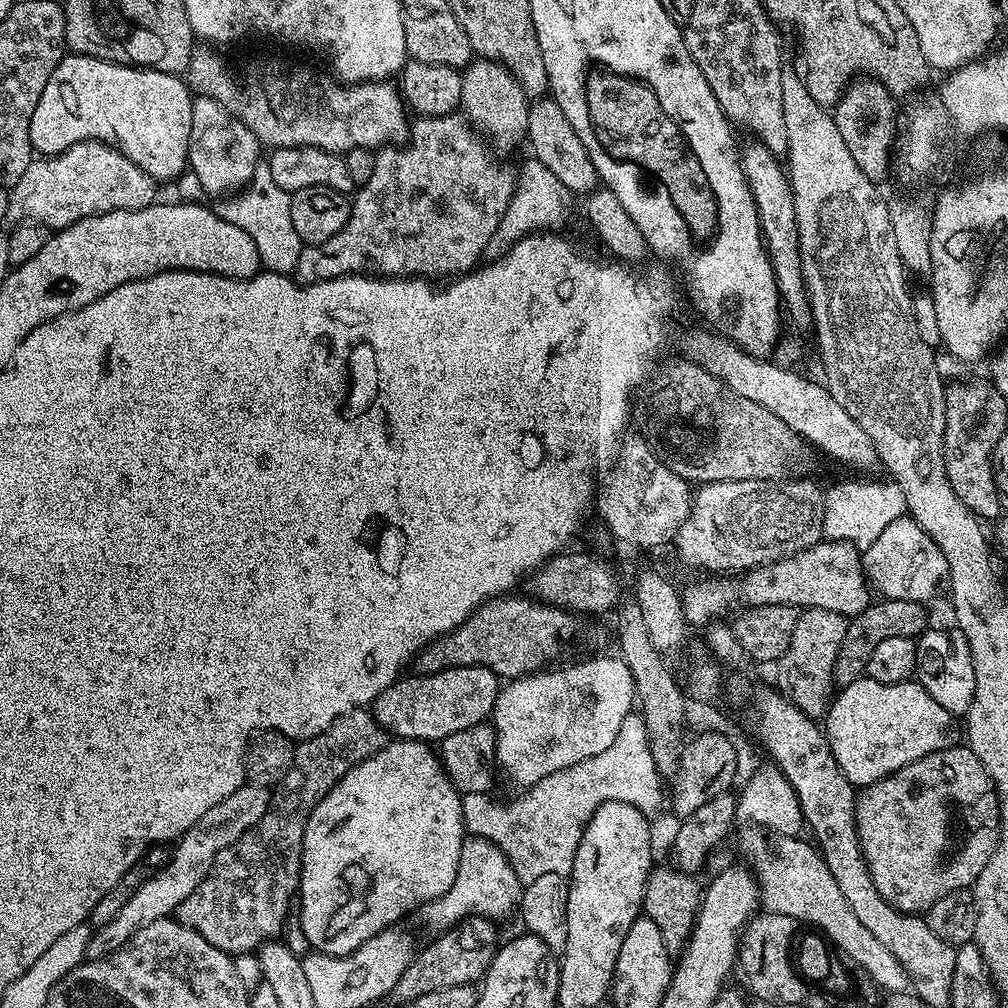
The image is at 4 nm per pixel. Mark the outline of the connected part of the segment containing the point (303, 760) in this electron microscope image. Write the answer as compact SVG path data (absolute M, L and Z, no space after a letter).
M353 708L351 712L348 712L344 716L339 716L337 720L333 722L322 734L318 734L314 738L309 740L301 740L295 745L292 754L292 765L290 770L278 783L275 785L274 791L270 796L270 803L266 814L256 823L255 828L248 832L242 838L238 838L238 842L234 842L228 847L225 852L221 852L220 857L215 862L215 865L211 872L209 872L208 877L204 879L198 886L198 890L194 890L194 894L190 894L190 898L186 898L182 901L179 908L176 909L174 916L175 919L179 920L180 923L187 926L187 928L193 928L198 934L202 934L202 938L206 938L206 942L210 942L210 946L218 946L218 950L227 952L229 956L233 958L241 958L247 952L255 953L259 949L260 945L267 944L269 942L275 941L276 936L284 928L284 923L288 920L288 907L293 907L294 897L297 895L300 886L300 859L302 858L302 842L304 841L304 835L306 834L306 822L310 818L310 814L314 810L314 806L318 806L318 802L322 802L322 798L326 798L326 794L337 782L342 779L350 769L352 765L361 764L366 758L370 758L378 750L382 750L390 742L390 737L387 732L385 732L384 727L381 726L372 717L371 711L365 710L364 708Z

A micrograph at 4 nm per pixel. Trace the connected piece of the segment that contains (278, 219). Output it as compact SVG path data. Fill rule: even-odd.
M266 162L256 165L252 181L235 194L229 194L215 205L215 212L226 222L234 222L238 230L246 230L250 234L250 242L258 246L258 258L261 269L270 272L295 273L298 266L298 254L302 241L298 238L298 230L294 230L294 222L290 219L291 195L274 182L270 175L270 166Z

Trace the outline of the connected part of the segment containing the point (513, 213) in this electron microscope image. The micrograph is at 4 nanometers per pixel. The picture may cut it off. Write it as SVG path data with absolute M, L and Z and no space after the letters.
M527 157L527 161L517 171L517 184L510 204L506 208L498 229L487 243L483 257L487 261L497 260L515 245L522 237L530 236L535 231L543 231L556 228L560 220L571 212L574 206L575 195L554 174L547 170L546 166L536 157Z

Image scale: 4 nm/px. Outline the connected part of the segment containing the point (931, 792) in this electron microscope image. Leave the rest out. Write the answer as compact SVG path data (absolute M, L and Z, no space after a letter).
M947 748L867 785L856 798L856 833L878 894L899 912L924 914L938 898L975 885L1000 840L1000 802L991 776L971 748Z

